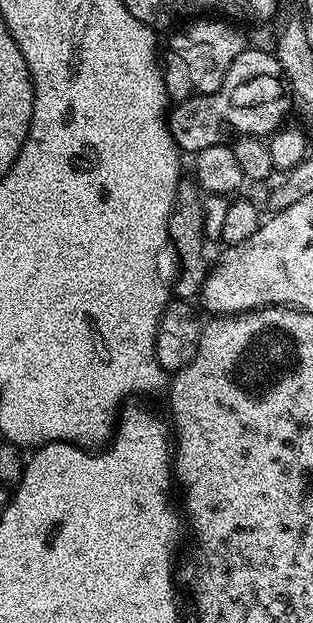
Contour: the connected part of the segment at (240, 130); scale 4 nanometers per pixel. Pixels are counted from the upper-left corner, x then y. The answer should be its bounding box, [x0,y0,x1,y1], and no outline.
[167,48,294,156]

